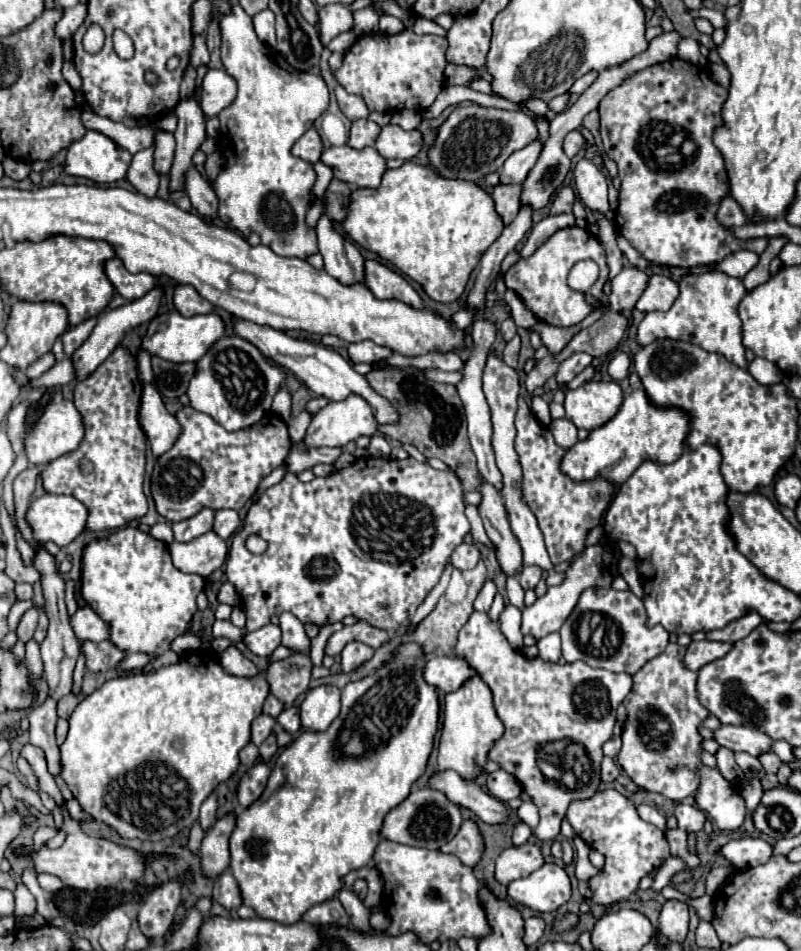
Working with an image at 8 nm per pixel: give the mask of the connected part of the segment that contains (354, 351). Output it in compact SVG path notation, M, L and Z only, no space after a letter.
M359 341L359 343L351 343L347 347L347 353L349 353L349 359L353 363L377 363L385 357L391 355L391 351L387 347L381 347L381 345L375 345L373 341Z

